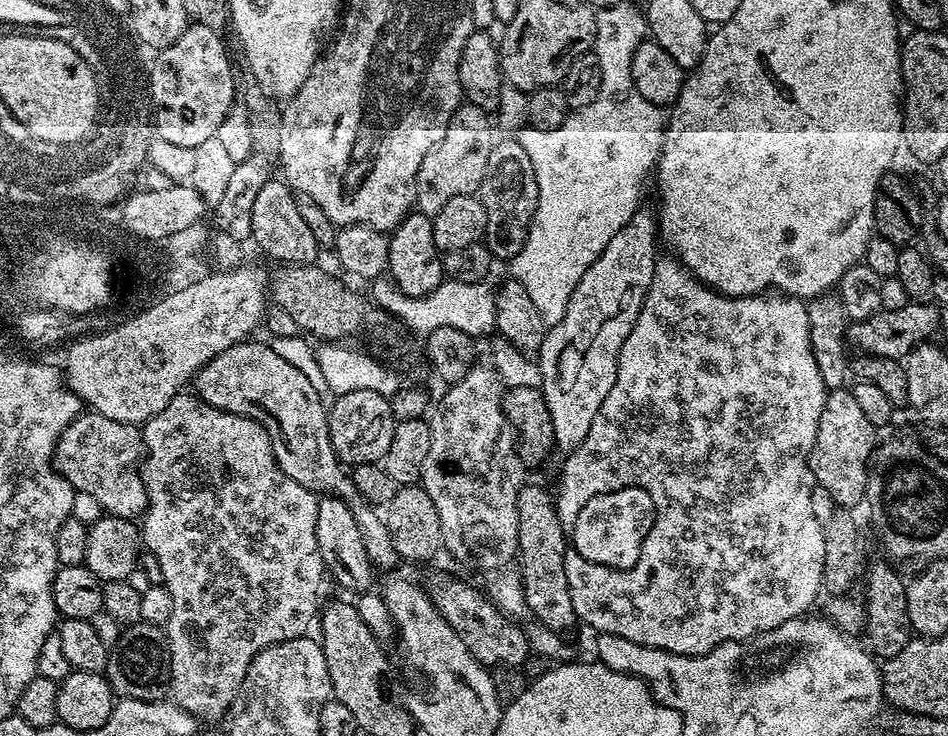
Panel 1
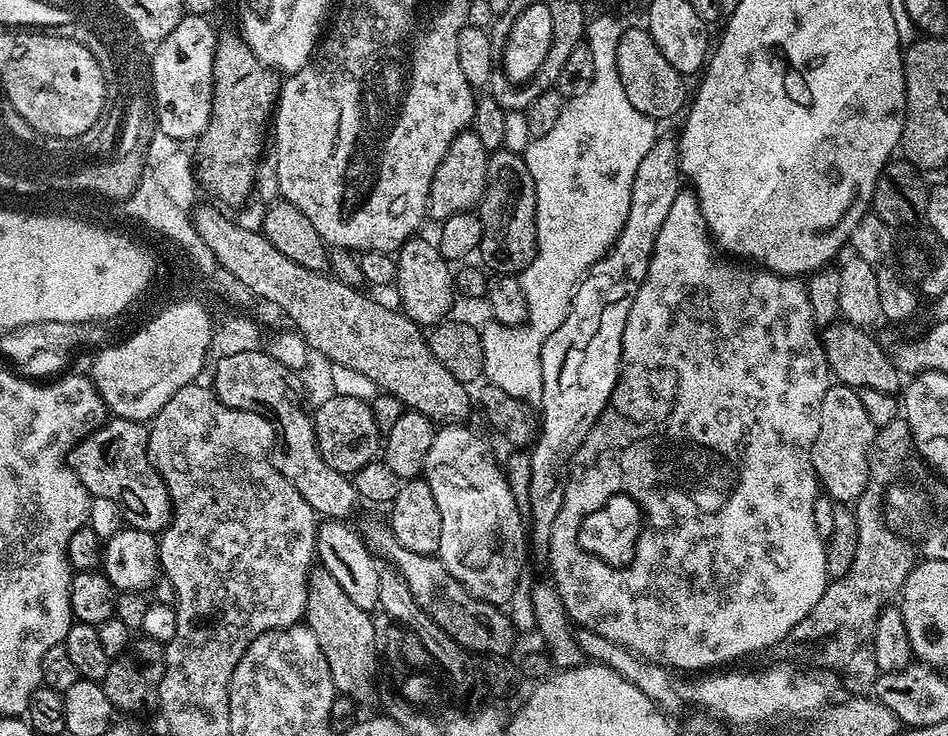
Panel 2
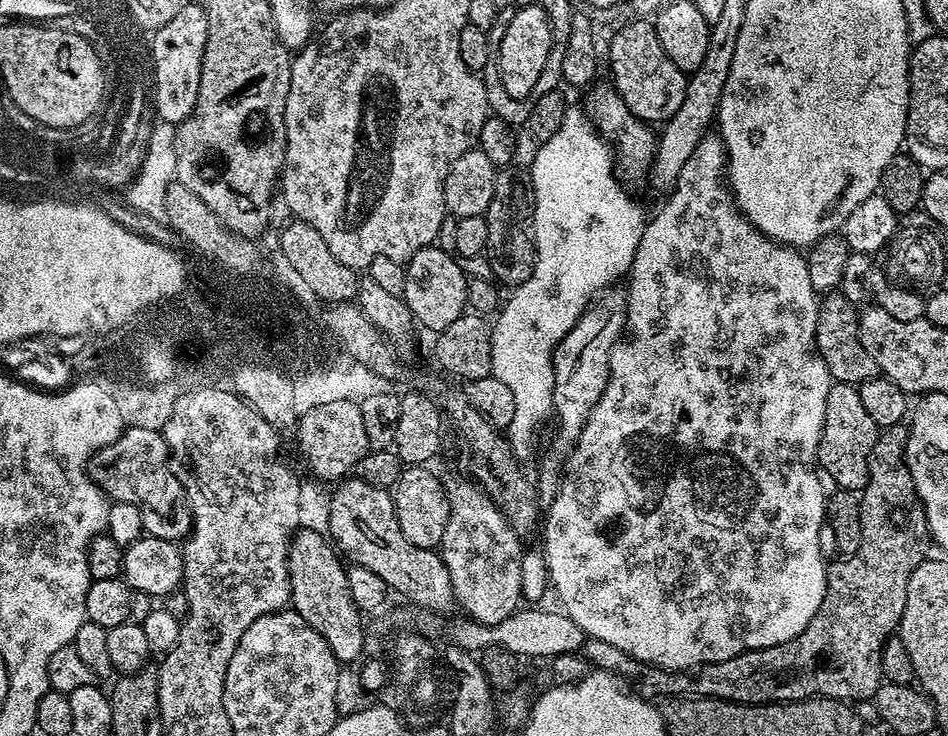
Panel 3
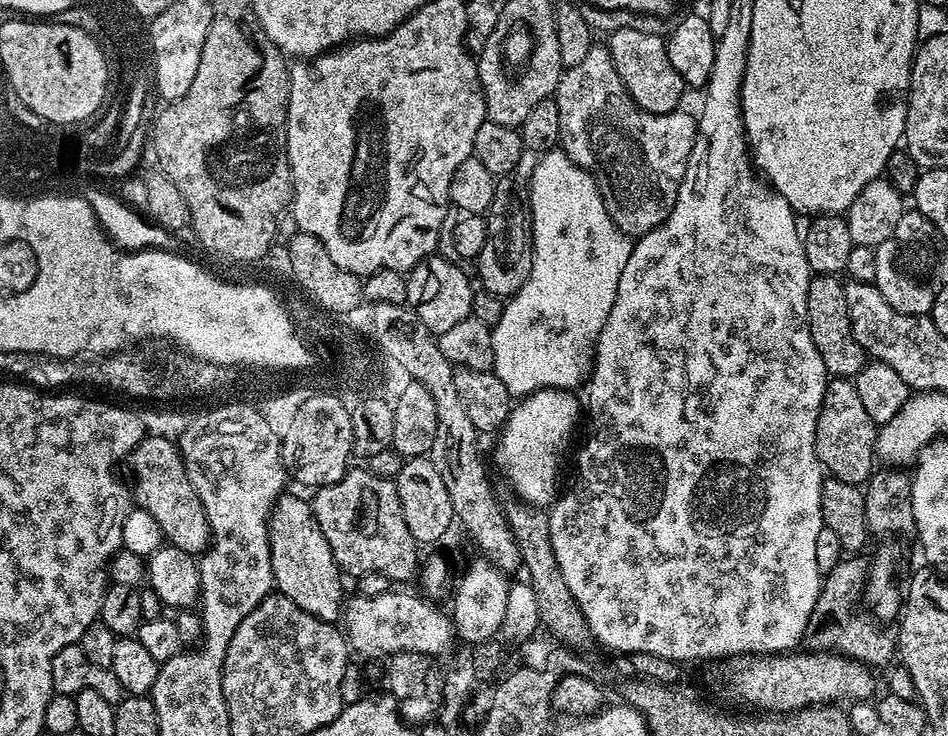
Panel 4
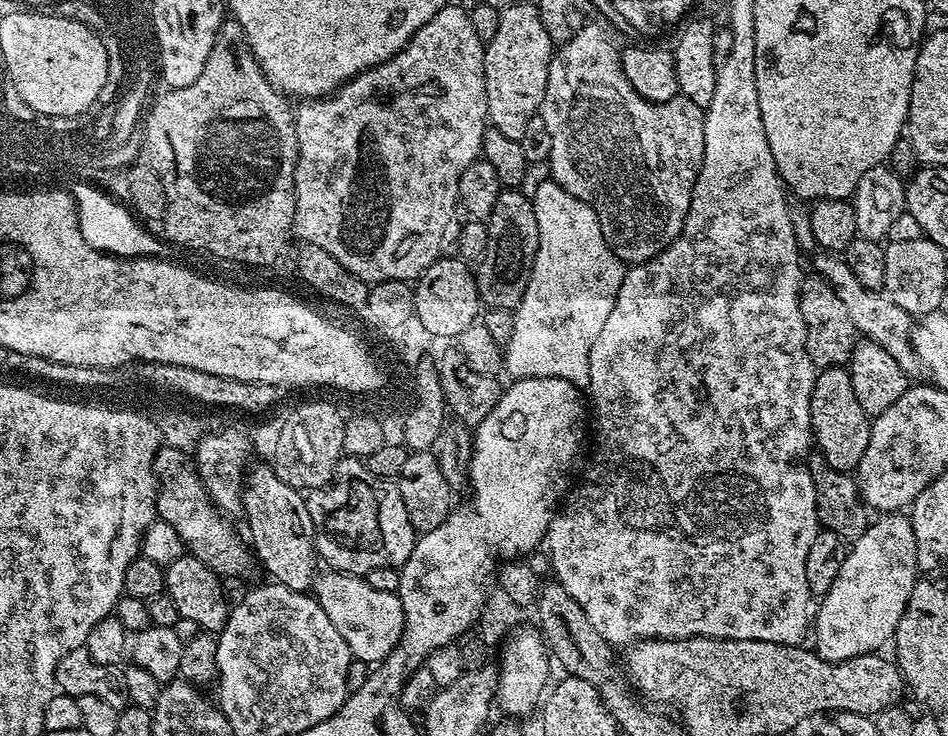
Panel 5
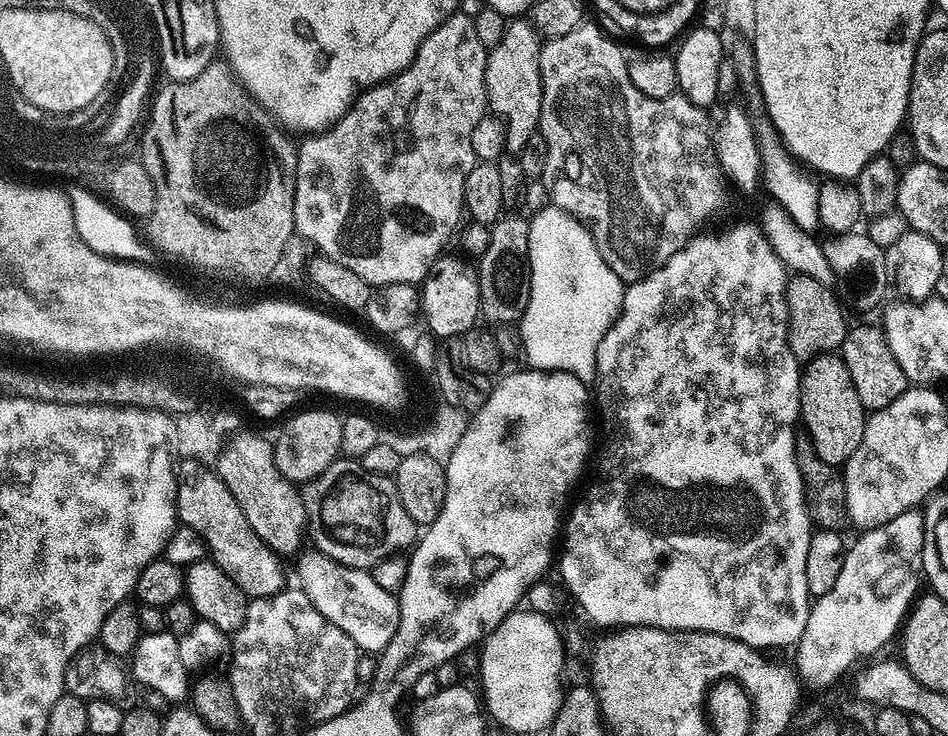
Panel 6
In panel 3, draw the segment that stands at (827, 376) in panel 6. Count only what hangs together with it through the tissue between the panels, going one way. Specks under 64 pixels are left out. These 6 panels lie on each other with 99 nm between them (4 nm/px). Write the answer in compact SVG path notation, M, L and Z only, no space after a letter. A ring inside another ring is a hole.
M833 383L830 394L826 394L826 414L820 435L818 464L826 476L828 471L837 489L859 493L866 486L870 450L874 450L877 435L874 418L870 418L862 406L859 387L855 384Z

